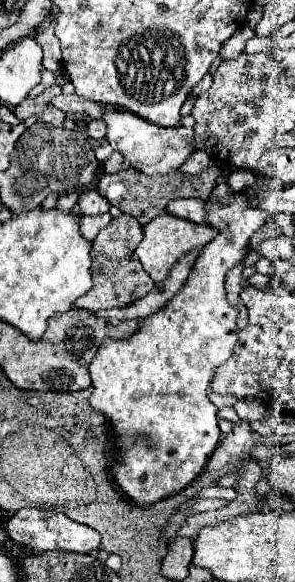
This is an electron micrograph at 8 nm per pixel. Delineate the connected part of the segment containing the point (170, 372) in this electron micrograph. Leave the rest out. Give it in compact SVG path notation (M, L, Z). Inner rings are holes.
M234 192L232 202L228 204L220 204L218 198L210 196L206 200L206 219L220 232L200 252L194 272L190 274L186 284L168 302L166 310L144 318L142 328L134 336L126 340L106 338L90 364L94 390L88 402L98 414L106 418L116 434L118 458L112 464L114 480L138 506L154 504L166 496L184 490L204 470L206 462L210 460L214 448L220 442L220 428L216 416L218 410L208 400L208 388L214 370L230 358L232 348L238 340L238 312L226 302L224 278L226 272L244 258L244 250L248 248L252 234L266 222L266 218L266 212L248 206L248 198L244 192Z

